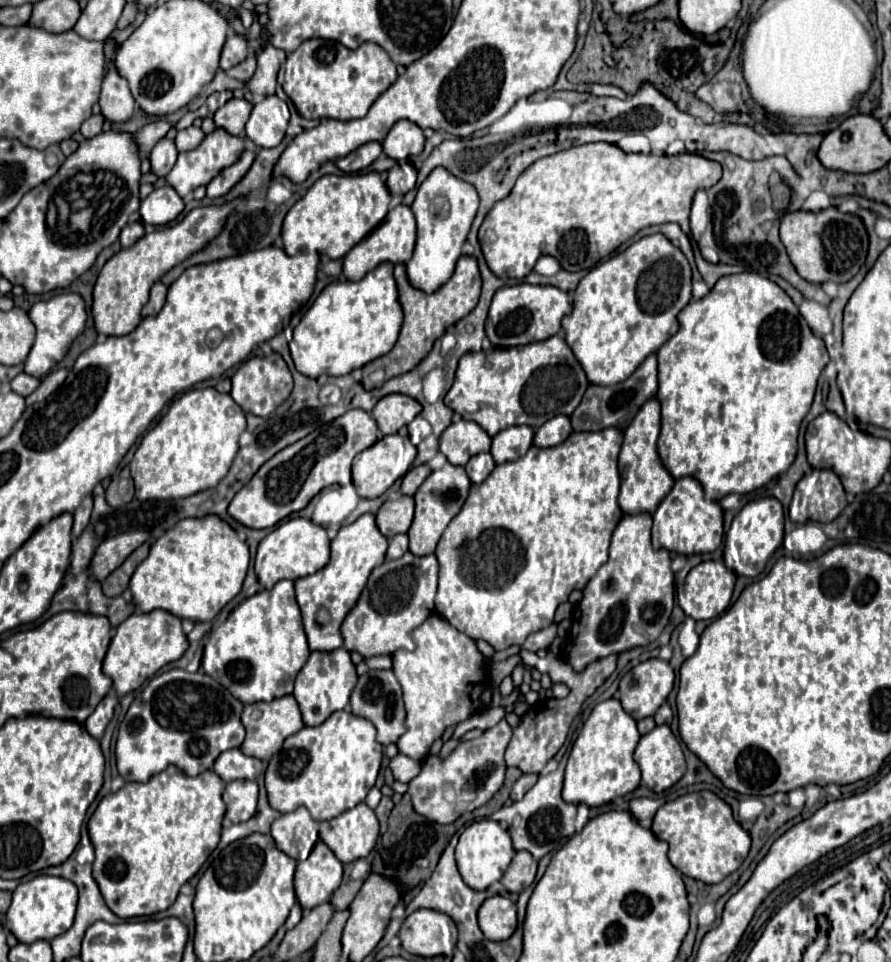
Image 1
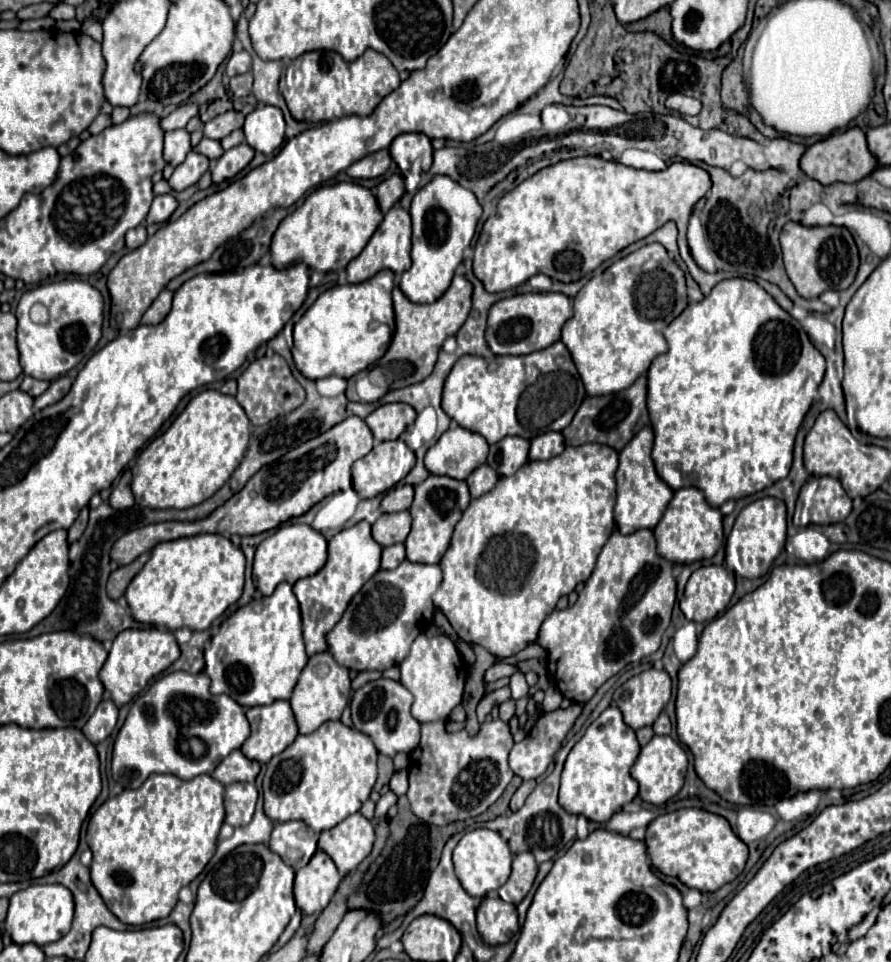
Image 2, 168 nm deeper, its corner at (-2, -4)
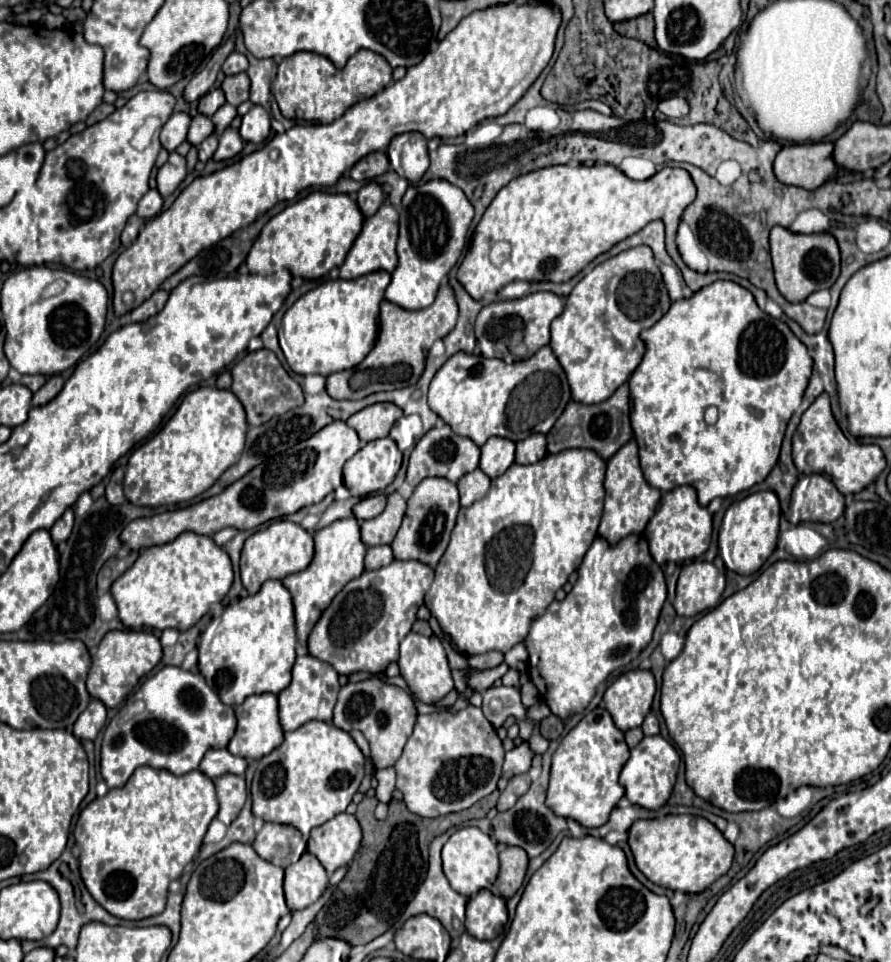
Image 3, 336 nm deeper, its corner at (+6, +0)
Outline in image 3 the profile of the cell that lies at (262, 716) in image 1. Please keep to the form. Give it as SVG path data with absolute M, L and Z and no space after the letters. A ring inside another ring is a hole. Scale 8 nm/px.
M257 694L257 696L249 696L241 706L235 706L235 714L237 714L237 732L229 742L229 752L233 752L235 756L243 756L243 758L253 758L253 760L261 760L263 756L267 756L273 748L277 748L283 742L283 728L279 722L279 704L277 704L277 696L275 694Z

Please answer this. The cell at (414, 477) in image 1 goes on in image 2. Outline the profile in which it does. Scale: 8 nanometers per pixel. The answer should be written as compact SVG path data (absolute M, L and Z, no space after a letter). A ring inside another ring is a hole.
M395 486L385 494L385 498L379 504L381 512L401 512L407 510L413 502L413 486Z

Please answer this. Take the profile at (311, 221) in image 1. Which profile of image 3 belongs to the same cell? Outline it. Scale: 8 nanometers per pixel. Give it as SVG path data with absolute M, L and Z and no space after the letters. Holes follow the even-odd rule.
M315 190L289 204L263 226L247 256L247 268L251 274L273 274L281 268L287 268L293 276L301 278L325 276L331 268L339 268L343 264L353 240L361 232L363 220L363 212L349 194Z

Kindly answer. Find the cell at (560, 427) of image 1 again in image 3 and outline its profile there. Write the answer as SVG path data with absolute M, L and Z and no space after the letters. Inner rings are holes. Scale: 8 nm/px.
M543 434L537 436L527 436L525 440L517 442L517 452L515 452L515 462L517 464L533 464L541 460L547 454L547 440Z

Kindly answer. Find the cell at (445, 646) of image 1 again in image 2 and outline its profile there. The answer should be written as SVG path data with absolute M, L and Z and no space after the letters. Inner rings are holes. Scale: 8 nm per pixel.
M419 634L411 646L409 656L401 664L401 684L415 696L413 718L419 722L447 720L449 712L463 698L463 682L467 676L467 664L461 658L457 646L447 636L429 638Z

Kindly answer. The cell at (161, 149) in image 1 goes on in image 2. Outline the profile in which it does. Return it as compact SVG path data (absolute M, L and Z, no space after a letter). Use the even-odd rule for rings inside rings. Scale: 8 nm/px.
M179 128L179 130L171 130L171 132L165 132L165 160L171 164L171 166L177 166L185 160L187 152L191 150L191 144L189 144L189 132L185 128Z

